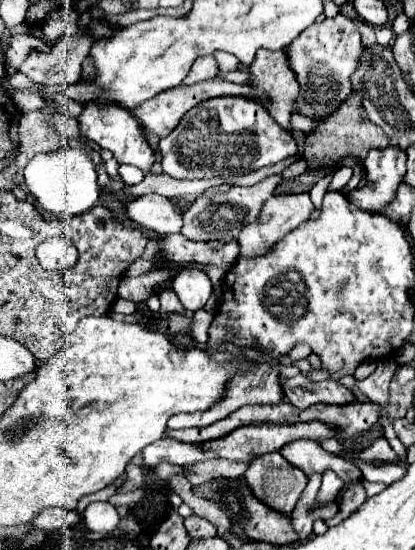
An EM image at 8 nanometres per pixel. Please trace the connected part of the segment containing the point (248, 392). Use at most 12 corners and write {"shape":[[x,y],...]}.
{"shape":[[269,363],[239,371],[227,399],[177,413],[167,429],[207,427],[243,405],[277,405],[281,373]]}

